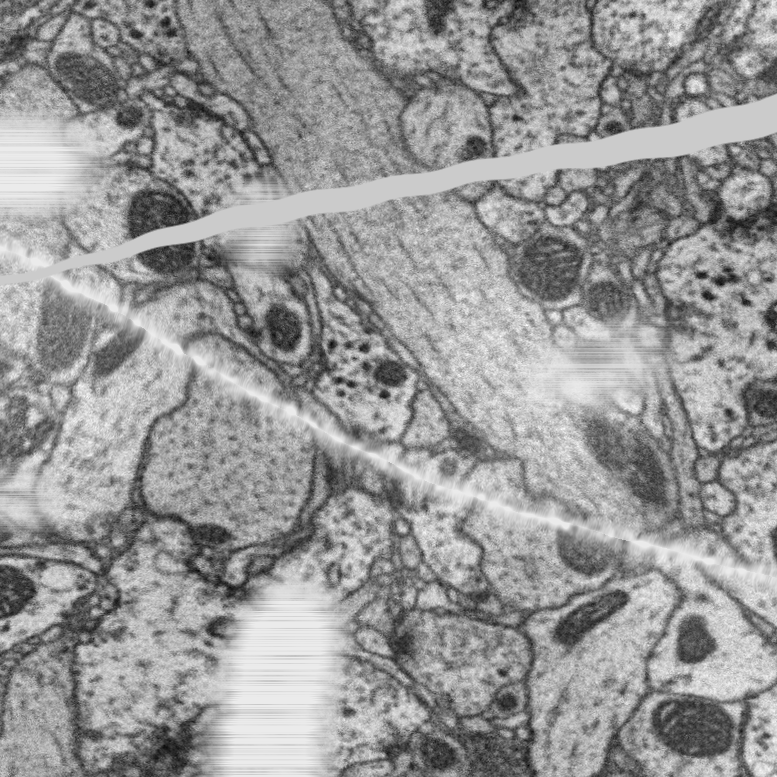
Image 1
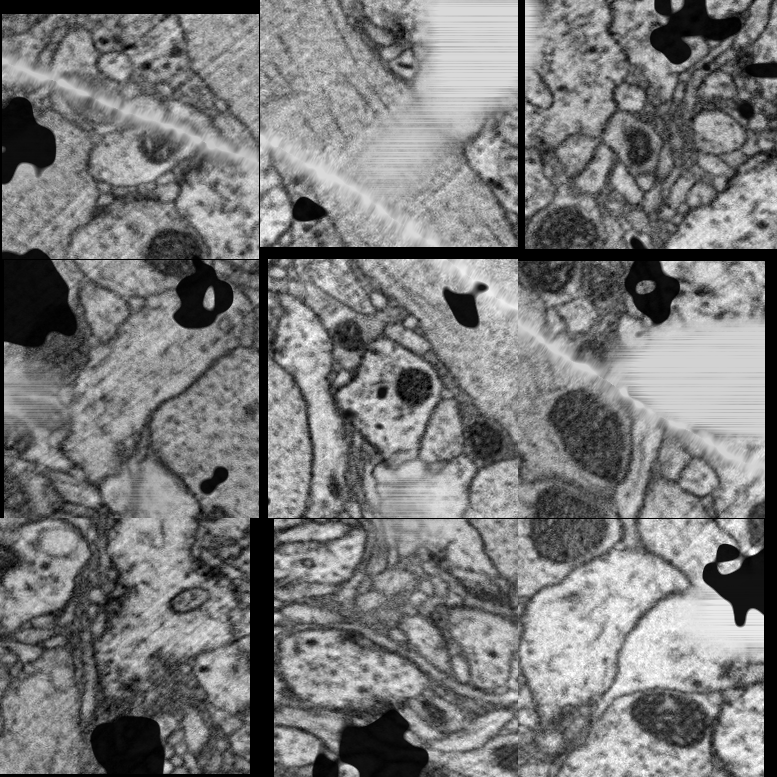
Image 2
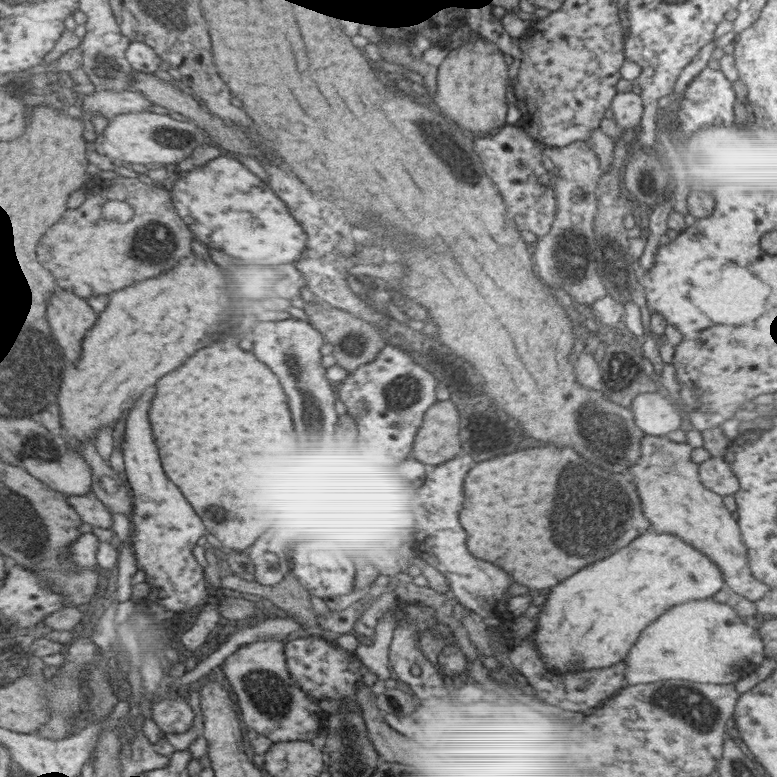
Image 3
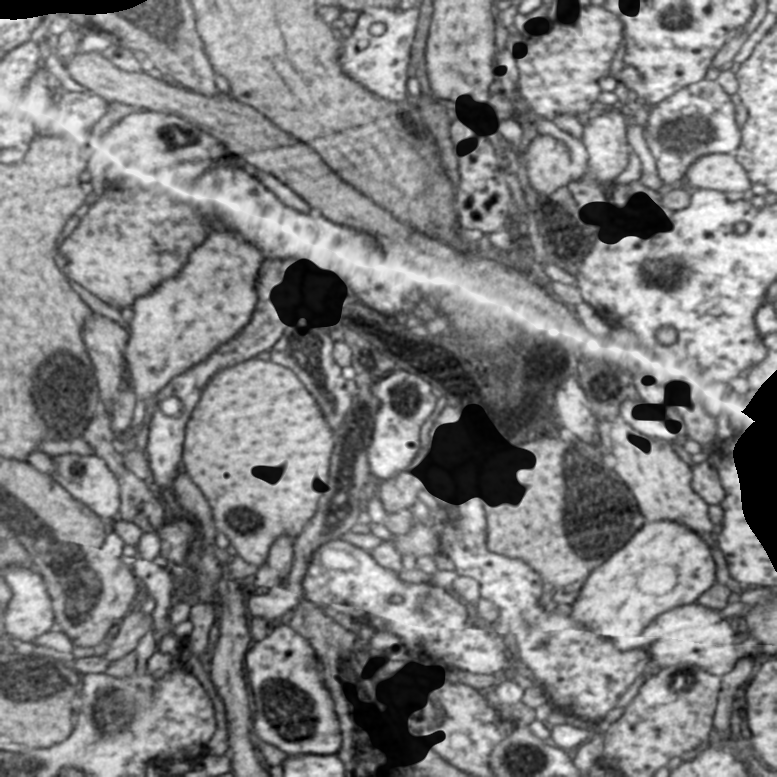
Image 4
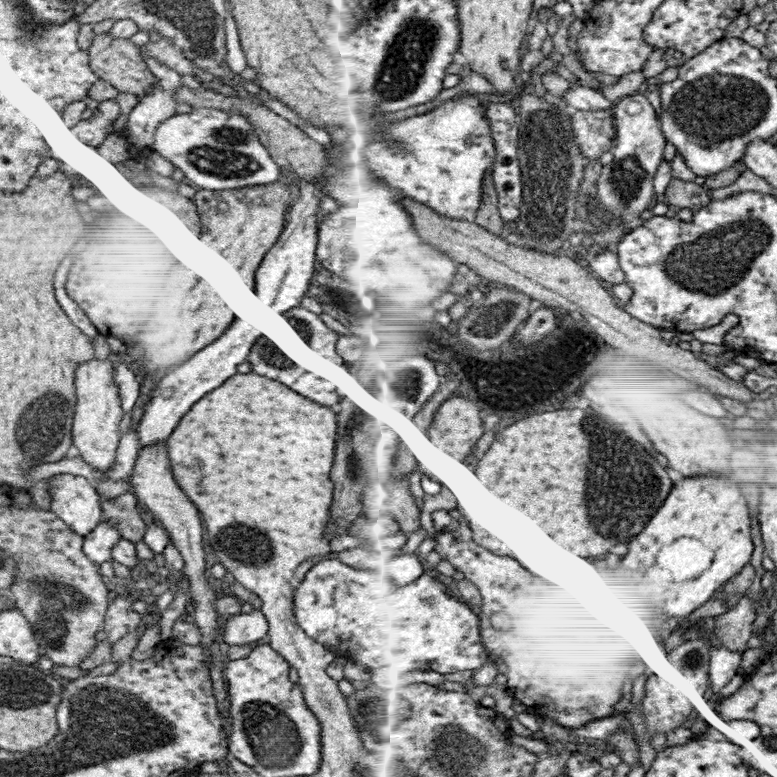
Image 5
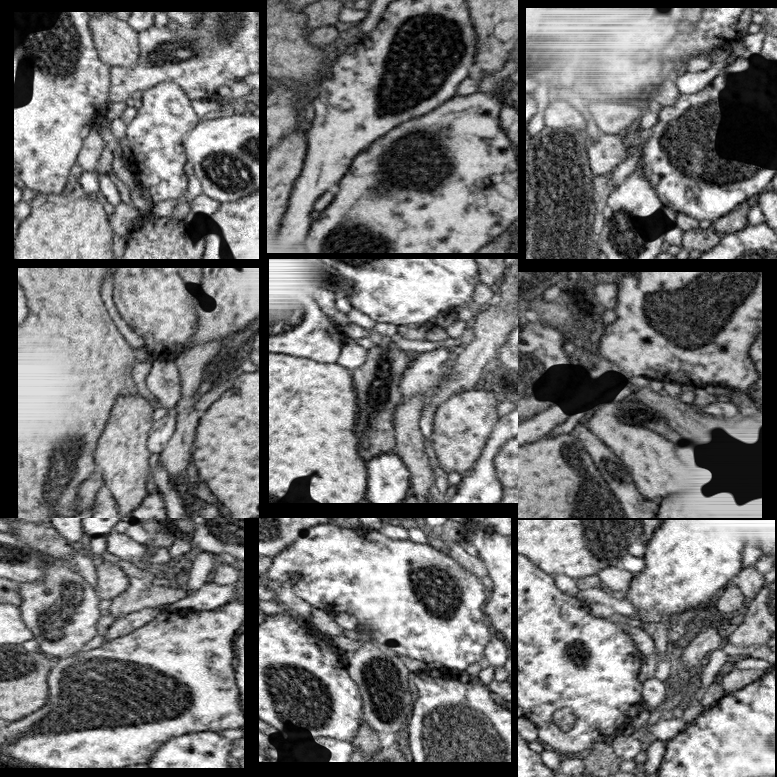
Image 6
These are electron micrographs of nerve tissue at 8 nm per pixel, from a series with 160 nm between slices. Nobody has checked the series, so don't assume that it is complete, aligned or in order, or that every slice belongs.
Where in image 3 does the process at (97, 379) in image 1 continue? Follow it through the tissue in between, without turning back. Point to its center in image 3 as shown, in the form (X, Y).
(149, 329)

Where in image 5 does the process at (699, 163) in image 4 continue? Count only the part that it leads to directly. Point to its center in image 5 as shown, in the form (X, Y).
(761, 158)

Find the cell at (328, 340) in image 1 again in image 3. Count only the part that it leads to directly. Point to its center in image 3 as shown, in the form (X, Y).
(388, 394)

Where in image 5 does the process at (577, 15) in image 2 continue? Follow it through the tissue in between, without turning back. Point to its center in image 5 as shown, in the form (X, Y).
(611, 44)

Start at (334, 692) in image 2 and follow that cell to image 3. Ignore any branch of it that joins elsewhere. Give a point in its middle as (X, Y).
(322, 672)

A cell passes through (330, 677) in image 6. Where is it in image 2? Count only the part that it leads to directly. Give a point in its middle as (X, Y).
(229, 683)

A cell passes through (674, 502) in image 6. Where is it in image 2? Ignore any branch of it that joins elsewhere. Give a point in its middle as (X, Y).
(572, 634)

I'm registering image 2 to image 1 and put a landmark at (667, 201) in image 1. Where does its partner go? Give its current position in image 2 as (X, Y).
(678, 174)

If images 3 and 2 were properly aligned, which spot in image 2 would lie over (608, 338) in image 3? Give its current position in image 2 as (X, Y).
(585, 330)

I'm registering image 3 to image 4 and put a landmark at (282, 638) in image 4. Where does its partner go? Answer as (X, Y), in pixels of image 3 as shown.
(264, 633)

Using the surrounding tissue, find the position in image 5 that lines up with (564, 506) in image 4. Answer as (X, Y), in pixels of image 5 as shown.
(576, 480)

